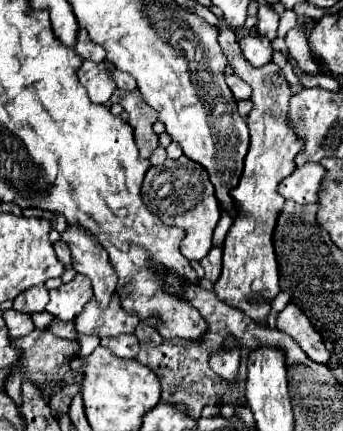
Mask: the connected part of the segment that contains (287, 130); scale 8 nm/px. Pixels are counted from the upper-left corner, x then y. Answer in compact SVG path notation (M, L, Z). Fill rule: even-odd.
M219 22L221 30L221 48L229 58L233 72L251 86L253 110L247 116L247 126L251 130L251 146L245 156L245 170L241 174L239 186L231 192L239 208L239 218L233 222L225 246L223 246L223 272L215 282L215 294L225 304L239 308L251 316L257 324L267 324L271 312L271 302L279 294L279 270L273 248L273 230L277 218L285 206L285 198L277 192L281 178L287 178L295 170L295 156L305 146L305 140L295 132L295 126L289 120L289 100L291 90L281 68L275 62L265 64L263 68L251 66L237 44L235 32ZM269 294L269 298L265 298Z

